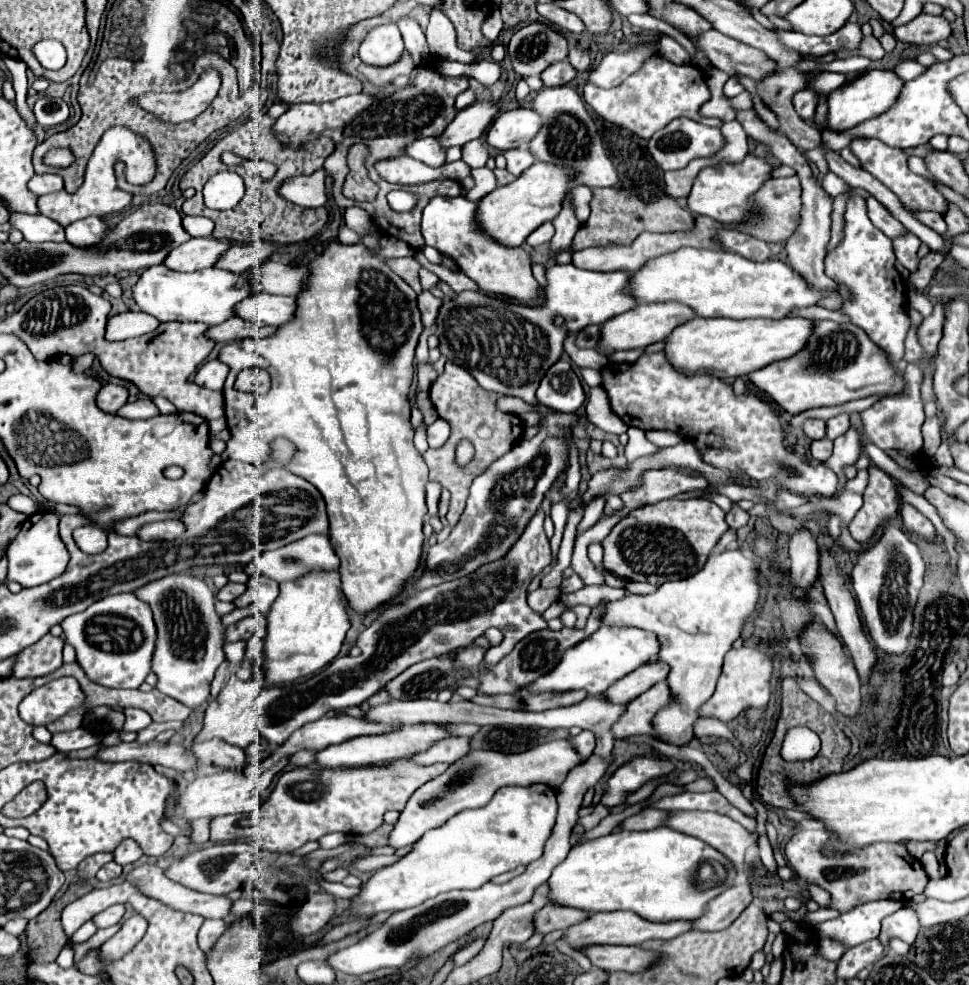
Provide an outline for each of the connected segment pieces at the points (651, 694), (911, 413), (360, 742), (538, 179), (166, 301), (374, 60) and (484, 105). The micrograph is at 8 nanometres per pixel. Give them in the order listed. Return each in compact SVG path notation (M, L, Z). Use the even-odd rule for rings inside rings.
M666 682L654 684L650 690L646 690L644 694L640 694L636 700L628 704L628 710L614 724L616 738L630 738L630 736L642 736L642 734L658 738L656 730L652 728L652 718L670 700L672 700L670 686Z
M908 364L906 372L906 388L902 394L896 396L884 396L874 406L866 408L860 416L864 422L864 438L872 440L878 448L898 448L912 454L912 448L922 448L922 424L924 424L924 410L922 410L922 398L920 398L920 384L922 384L922 370L918 364Z
M412 724L412 726L400 728L390 734L360 736L360 738L352 738L342 744L336 744L336 746L328 746L316 754L316 764L320 768L360 768L360 766L374 766L374 764L382 766L386 762L424 752L426 748L430 748L432 742L442 740L444 736L450 736L450 734L440 724Z
M536 162L522 176L518 176L512 184L500 186L488 196L484 196L478 204L478 222L496 242L506 244L510 248L522 246L524 240L544 222L554 220L562 210L564 198L570 194L572 180L576 172L572 168L562 168L558 164Z
M150 266L142 272L138 284L134 286L134 300L142 312L156 316L160 322L204 322L214 326L222 324L222 320L230 320L236 304L254 294L250 280L254 280L254 276L242 276L220 268L204 268L182 274L166 266Z
M382 24L370 30L360 44L360 60L370 66L390 66L404 54L404 42L396 24Z
M492 100L474 102L456 114L456 118L448 124L444 134L438 138L444 148L464 146L470 140L476 140L484 134L484 130L494 122L500 112L500 104Z

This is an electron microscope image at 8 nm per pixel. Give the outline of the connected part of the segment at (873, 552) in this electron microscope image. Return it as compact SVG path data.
M890 522L878 542L858 552L858 562L852 572L856 600L870 638L884 654L900 654L906 650L912 632L914 606L922 588L922 578L924 562L920 550L898 524Z

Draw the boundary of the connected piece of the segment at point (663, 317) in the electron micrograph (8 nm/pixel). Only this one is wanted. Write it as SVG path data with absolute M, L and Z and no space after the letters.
M662 302L662 304L636 304L632 310L610 318L606 324L602 324L602 336L598 342L598 350L606 356L610 356L616 350L632 350L632 348L644 348L654 342L664 342L670 332L684 322L692 320L694 312L692 308L686 308L686 304L678 302Z

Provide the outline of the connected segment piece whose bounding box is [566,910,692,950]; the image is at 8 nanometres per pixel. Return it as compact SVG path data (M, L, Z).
M598 912L592 914L586 922L574 924L566 932L566 940L578 950L588 944L628 944L628 946L640 946L646 940L672 940L674 936L680 936L684 932L692 930L690 920L674 920L674 922L650 922L634 912Z

